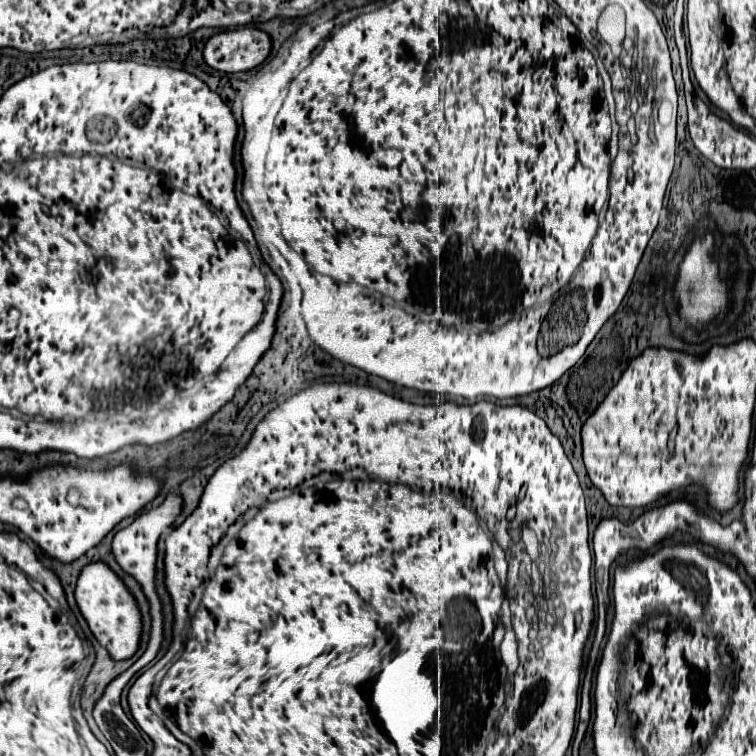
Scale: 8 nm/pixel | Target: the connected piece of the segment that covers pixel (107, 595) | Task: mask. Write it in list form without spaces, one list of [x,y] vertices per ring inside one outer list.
[[[104,562],[86,564],[84,570],[80,572],[80,578],[78,578],[74,594],[76,594],[78,608],[84,614],[92,634],[110,652],[110,656],[114,660],[132,658],[140,648],[142,614],[140,614],[136,598],[128,592],[128,588],[120,580],[120,576]]]

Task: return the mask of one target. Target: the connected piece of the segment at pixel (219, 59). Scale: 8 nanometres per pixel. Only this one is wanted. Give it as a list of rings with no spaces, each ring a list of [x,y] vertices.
[[[236,28],[212,36],[204,48],[204,60],[214,70],[232,74],[260,66],[272,50],[272,40],[258,28]]]

